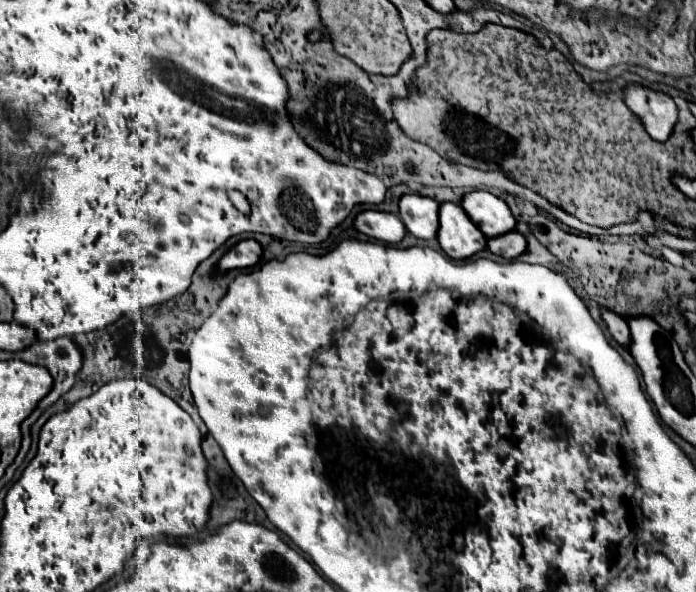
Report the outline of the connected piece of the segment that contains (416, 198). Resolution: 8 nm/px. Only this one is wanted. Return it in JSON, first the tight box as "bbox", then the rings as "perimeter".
{"bbox":[399,195,439,239],"perimeter":[[[403,195],[399,201],[401,221],[419,239],[435,239],[439,231],[439,203],[421,195]]]}

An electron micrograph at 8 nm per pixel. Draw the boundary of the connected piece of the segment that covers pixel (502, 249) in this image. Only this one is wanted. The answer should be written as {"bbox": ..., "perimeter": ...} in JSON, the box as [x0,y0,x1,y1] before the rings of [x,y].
{"bbox":[487,231,527,259],"perimeter":[[[511,231],[511,233],[505,233],[501,237],[495,237],[495,239],[489,239],[487,241],[487,247],[491,253],[499,255],[499,257],[505,257],[505,259],[517,259],[521,253],[525,253],[527,249],[527,239],[519,233],[519,231]]]}

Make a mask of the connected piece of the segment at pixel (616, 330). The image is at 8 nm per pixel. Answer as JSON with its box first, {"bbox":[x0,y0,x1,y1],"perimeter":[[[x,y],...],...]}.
{"bbox":[603,311,631,349],"perimeter":[[[605,311],[605,313],[603,313],[603,319],[605,319],[605,323],[607,323],[607,327],[609,327],[611,335],[613,335],[613,339],[615,339],[621,347],[629,349],[631,335],[629,335],[629,325],[627,325],[627,321],[625,321],[623,317],[611,313],[611,311]]]}

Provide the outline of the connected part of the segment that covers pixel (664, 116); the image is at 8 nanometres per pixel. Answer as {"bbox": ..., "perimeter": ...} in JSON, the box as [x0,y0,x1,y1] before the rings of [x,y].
{"bbox":[625,85,677,141],"perimeter":[[[631,85],[625,89],[625,103],[655,141],[667,141],[671,137],[677,125],[677,105],[669,95]]]}

